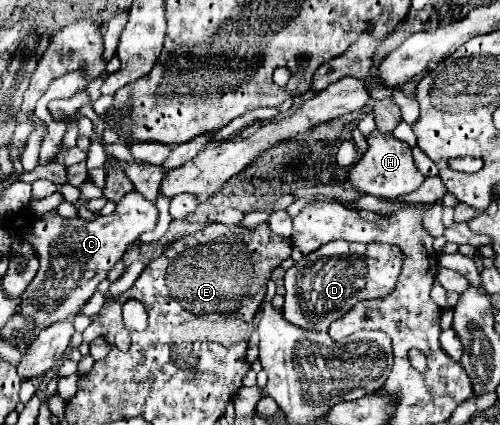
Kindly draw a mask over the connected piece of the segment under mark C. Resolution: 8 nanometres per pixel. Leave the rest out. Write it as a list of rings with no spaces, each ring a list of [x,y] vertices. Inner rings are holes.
[[[137,191],[127,193],[111,215],[97,217],[95,221],[83,221],[81,217],[65,219],[55,211],[31,217],[31,225],[25,237],[39,253],[39,271],[21,295],[21,311],[23,315],[33,317],[37,325],[35,331],[77,315],[81,305],[107,277],[107,271],[123,257],[127,245],[137,241],[141,233],[155,229],[157,217],[159,211],[155,203],[147,201]]]

